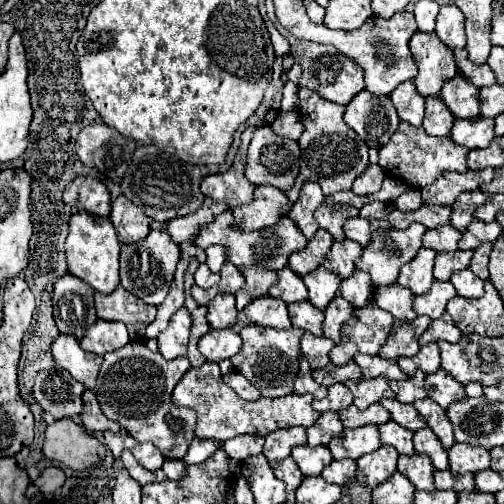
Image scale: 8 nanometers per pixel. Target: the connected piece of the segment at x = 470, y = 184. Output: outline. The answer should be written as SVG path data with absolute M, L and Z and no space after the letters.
M484 168L478 172L468 170L462 174L460 172L440 174L440 178L436 178L436 182L422 188L422 202L452 206L454 200L458 198L458 194L468 192L468 190L476 190L480 184L490 182L492 176L494 176L494 168Z

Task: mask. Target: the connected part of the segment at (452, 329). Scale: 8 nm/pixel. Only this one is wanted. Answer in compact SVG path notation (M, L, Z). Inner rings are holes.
M444 312L442 318L436 318L430 322L428 330L420 336L420 346L426 346L428 342L438 342L438 340L446 340L450 344L458 342L462 338L460 330L456 328L454 320Z

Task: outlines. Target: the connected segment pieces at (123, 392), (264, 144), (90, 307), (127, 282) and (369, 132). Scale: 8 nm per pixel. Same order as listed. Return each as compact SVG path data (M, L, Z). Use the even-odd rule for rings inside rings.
M130 342L120 350L104 354L94 392L98 396L102 412L110 420L116 420L122 428L126 428L130 436L134 436L138 442L152 442L164 454L164 458L180 460L184 458L194 438L196 416L190 410L176 408L172 404L172 390L176 382L180 382L180 378L188 372L188 368L190 362L186 356L166 360L160 352L150 352L142 342ZM168 412L174 420L184 422L184 428L180 432L174 432L166 422Z
M262 126L254 130L252 142L248 146L248 156L246 156L246 178L254 184L272 184L276 188L280 188L282 192L290 190L294 184L294 178L298 174L298 160L300 160L300 148L296 140L288 140L288 138L280 138L272 132L270 126Z
M66 274L54 284L54 320L60 332L74 334L78 340L96 322L94 290L80 278Z
M150 230L150 234L136 242L136 244L124 244L120 250L120 284L124 290L136 294L146 304L162 304L168 288L174 278L174 270L180 258L178 246L170 240L170 234L166 230Z
M362 90L346 104L344 122L368 144L368 148L380 148L394 134L400 118L388 96L374 96Z

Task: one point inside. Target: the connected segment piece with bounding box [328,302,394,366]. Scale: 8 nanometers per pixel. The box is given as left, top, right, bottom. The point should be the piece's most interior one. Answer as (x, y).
(367, 330)

